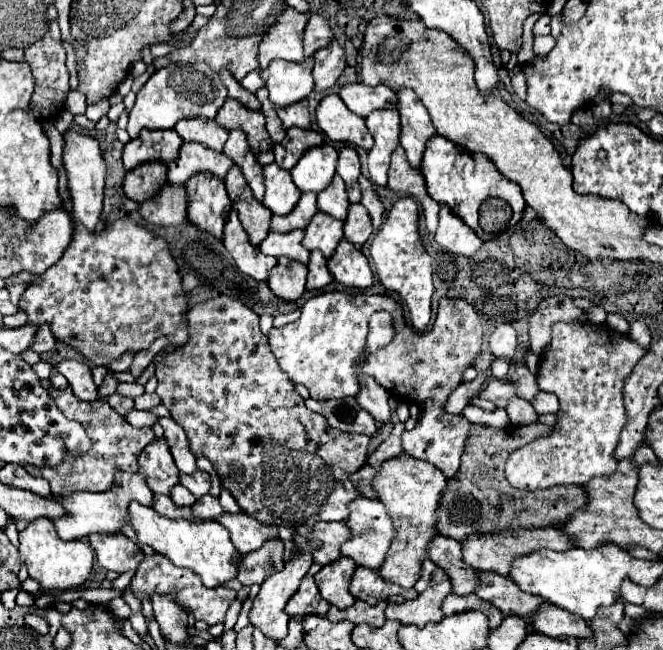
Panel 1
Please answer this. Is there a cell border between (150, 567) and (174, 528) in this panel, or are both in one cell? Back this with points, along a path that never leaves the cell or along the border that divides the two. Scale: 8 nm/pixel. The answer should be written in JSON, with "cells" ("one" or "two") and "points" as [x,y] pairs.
{"cells":"two","points":[[156,553],[167,557],[179,568],[190,569],[191,572],[195,573],[195,576],[200,576],[202,583],[207,588],[218,588],[225,585]]}

